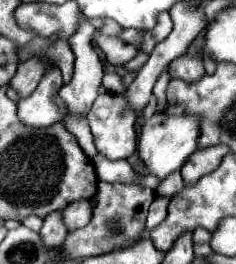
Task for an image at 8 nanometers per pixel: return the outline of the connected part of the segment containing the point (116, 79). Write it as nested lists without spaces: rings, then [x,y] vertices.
[[[106,72],[106,88],[116,94],[124,94],[126,86],[122,84],[122,78],[116,72]]]

